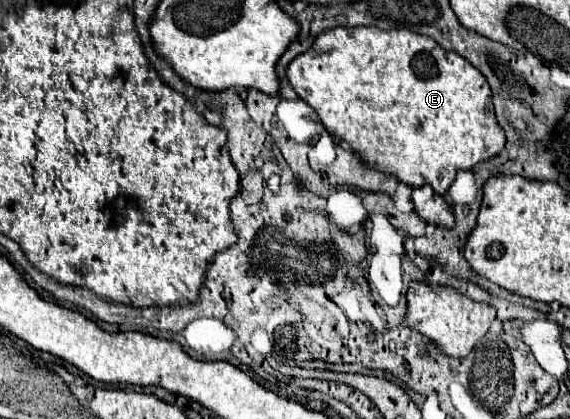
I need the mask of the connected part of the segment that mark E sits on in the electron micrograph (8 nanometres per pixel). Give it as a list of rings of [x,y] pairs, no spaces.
[[[332,27],[322,31],[314,45],[288,65],[290,85],[318,113],[324,129],[348,143],[364,165],[394,175],[410,187],[432,185],[442,195],[458,169],[470,169],[498,155],[506,137],[494,117],[492,91],[484,75],[462,55],[442,49],[426,35],[408,29],[384,31],[378,27]]]

